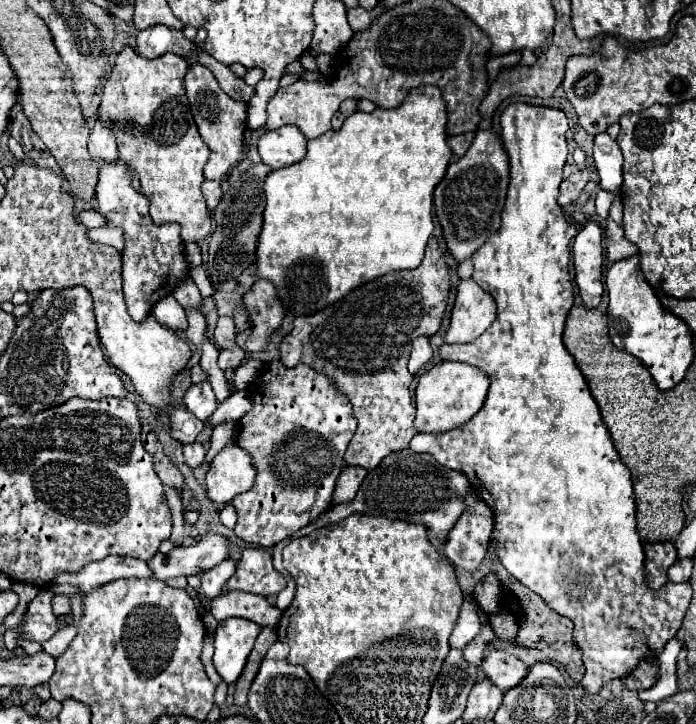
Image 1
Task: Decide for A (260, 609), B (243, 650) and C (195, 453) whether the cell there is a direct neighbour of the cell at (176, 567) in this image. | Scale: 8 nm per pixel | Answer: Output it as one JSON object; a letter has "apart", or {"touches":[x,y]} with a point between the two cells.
{"A":"apart","B":"apart","C":"apart"}

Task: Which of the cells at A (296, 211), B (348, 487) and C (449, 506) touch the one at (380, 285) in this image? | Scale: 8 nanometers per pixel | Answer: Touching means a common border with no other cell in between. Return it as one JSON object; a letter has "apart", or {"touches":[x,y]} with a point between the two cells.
{"A":{"touches":[369,280]},"B":{"touches":[357,465]},"C":{"touches":[387,455]}}

